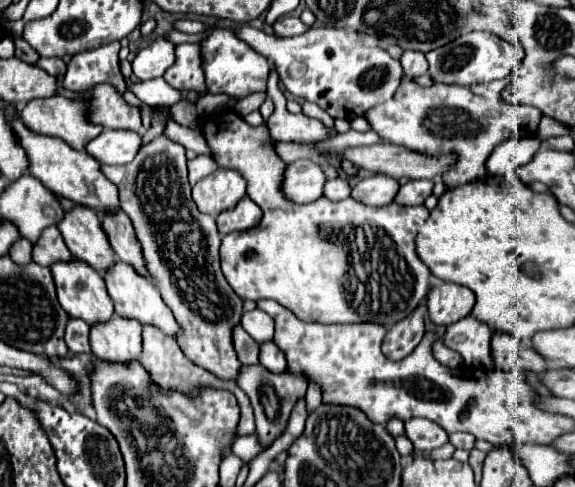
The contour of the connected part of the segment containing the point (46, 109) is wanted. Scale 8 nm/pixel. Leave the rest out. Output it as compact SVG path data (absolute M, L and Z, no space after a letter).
M51 96L51 98L37 98L25 104L23 112L21 112L21 120L23 124L35 132L35 134L43 134L43 136L53 136L53 138L61 138L65 140L73 150L83 150L85 144L89 140L93 140L95 136L101 134L101 126L93 124L89 120L89 104L81 104L77 100L67 100L63 96Z

